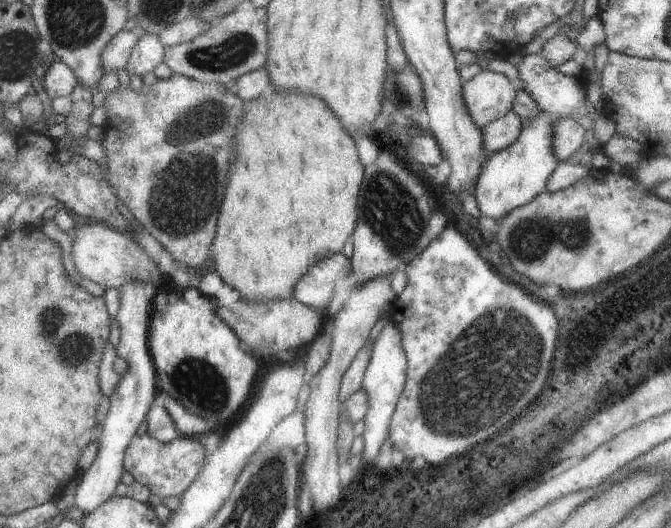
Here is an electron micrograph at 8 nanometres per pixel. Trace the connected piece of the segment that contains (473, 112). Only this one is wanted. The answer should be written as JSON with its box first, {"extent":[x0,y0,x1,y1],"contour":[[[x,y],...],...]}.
{"extent":[461,69,516,128],"contour":[[[482,69],[462,84],[461,98],[469,118],[481,128],[511,109],[516,89],[503,74]]]}

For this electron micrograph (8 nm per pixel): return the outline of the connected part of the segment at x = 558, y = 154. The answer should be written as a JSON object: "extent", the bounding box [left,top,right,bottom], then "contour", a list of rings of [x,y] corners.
{"extent":[551,118,586,161],"contour":[[[561,118],[554,120],[551,130],[551,150],[555,158],[565,161],[585,141],[586,127],[584,122],[578,122],[573,118]]]}

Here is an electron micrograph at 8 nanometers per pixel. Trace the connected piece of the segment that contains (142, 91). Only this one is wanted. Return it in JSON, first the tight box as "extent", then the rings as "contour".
{"extent":[98,74,243,275],"contour":[[[171,74],[167,79],[155,78],[155,81],[150,86],[142,84],[137,91],[132,90],[129,86],[121,88],[118,85],[113,90],[105,93],[101,106],[110,115],[103,126],[104,138],[98,143],[103,148],[105,158],[107,158],[107,164],[103,168],[105,180],[107,183],[110,182],[111,188],[115,189],[113,191],[115,192],[115,198],[117,197],[131,212],[131,216],[136,222],[141,224],[141,227],[147,230],[160,246],[169,252],[174,261],[180,263],[182,268],[189,270],[194,275],[200,274],[203,270],[203,262],[211,256],[210,246],[214,237],[217,210],[219,210],[225,182],[227,182],[225,170],[229,168],[227,160],[229,160],[231,136],[233,136],[233,130],[235,130],[235,126],[239,122],[239,116],[241,116],[241,110],[243,110],[243,101],[237,95],[233,95],[231,90],[227,90],[225,86],[219,86],[215,82],[201,84],[201,82],[193,80],[193,78],[187,78],[187,76],[181,76],[181,74]]]}

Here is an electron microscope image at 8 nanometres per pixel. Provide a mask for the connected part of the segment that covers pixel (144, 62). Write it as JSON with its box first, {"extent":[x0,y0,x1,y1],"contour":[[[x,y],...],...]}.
{"extent":[124,34,164,76],"contour":[[[155,34],[139,35],[137,44],[133,46],[124,69],[127,74],[133,76],[143,76],[147,72],[151,72],[157,64],[163,60],[164,48],[161,46],[161,40]]]}

